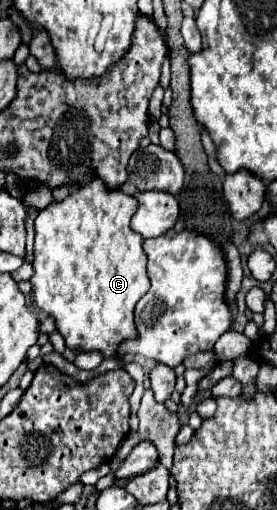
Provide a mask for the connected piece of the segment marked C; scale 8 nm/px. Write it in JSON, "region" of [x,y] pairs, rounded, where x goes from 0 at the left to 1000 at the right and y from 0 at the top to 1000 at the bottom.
{"region":[[[361,347],[318,363],[267,371],[238,390],[188,394],[130,425],[130,473],[123,473],[123,543],[116,555],[116,602],[181,614],[202,625],[209,649],[238,665],[253,684],[368,688],[375,700],[419,696],[419,680],[448,665],[477,665],[484,649],[484,602],[505,582],[542,567],[527,543],[527,492],[520,469],[469,449],[469,429],[498,410],[484,382],[433,371],[390,371]]]}

